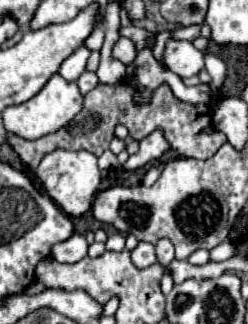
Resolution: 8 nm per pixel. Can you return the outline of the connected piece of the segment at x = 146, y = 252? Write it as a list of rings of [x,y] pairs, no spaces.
[[[140,241],[138,247],[132,251],[132,263],[140,269],[144,267],[150,267],[154,265],[158,259],[156,259],[156,253],[154,253],[154,245],[152,243],[144,243]]]

